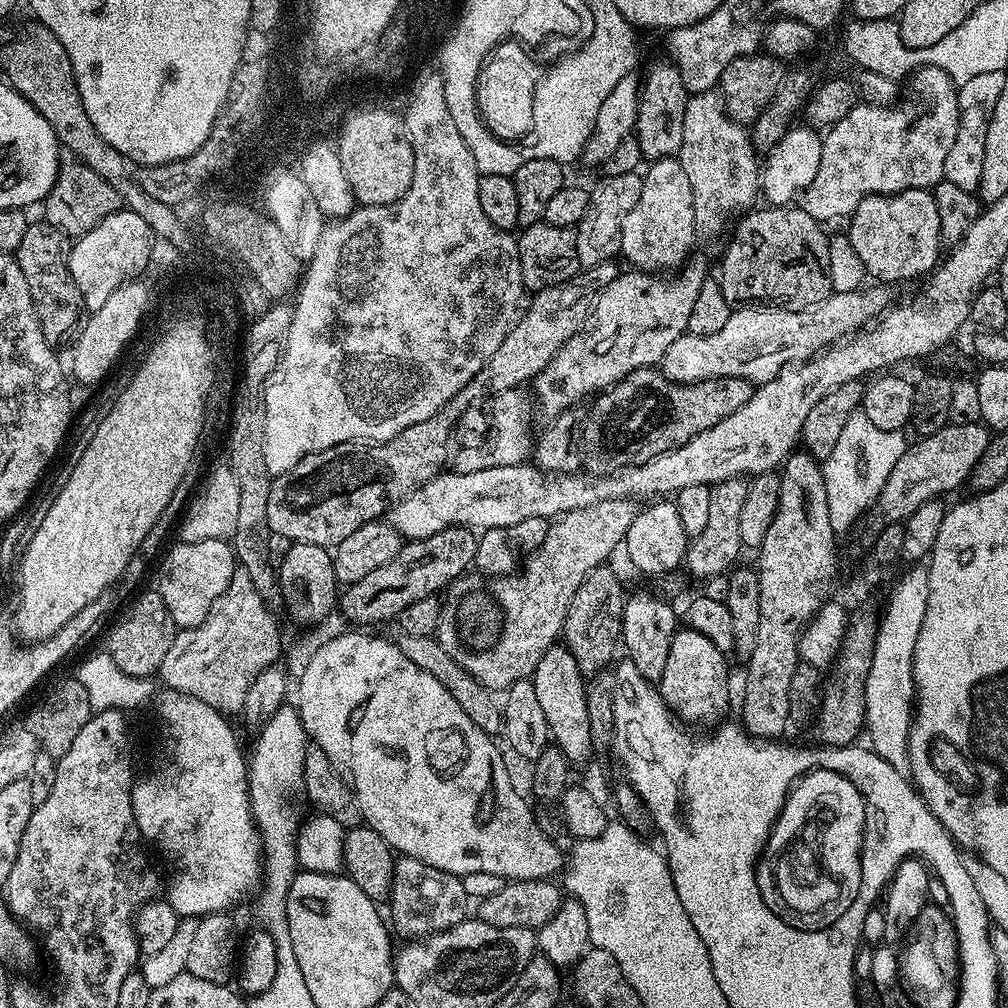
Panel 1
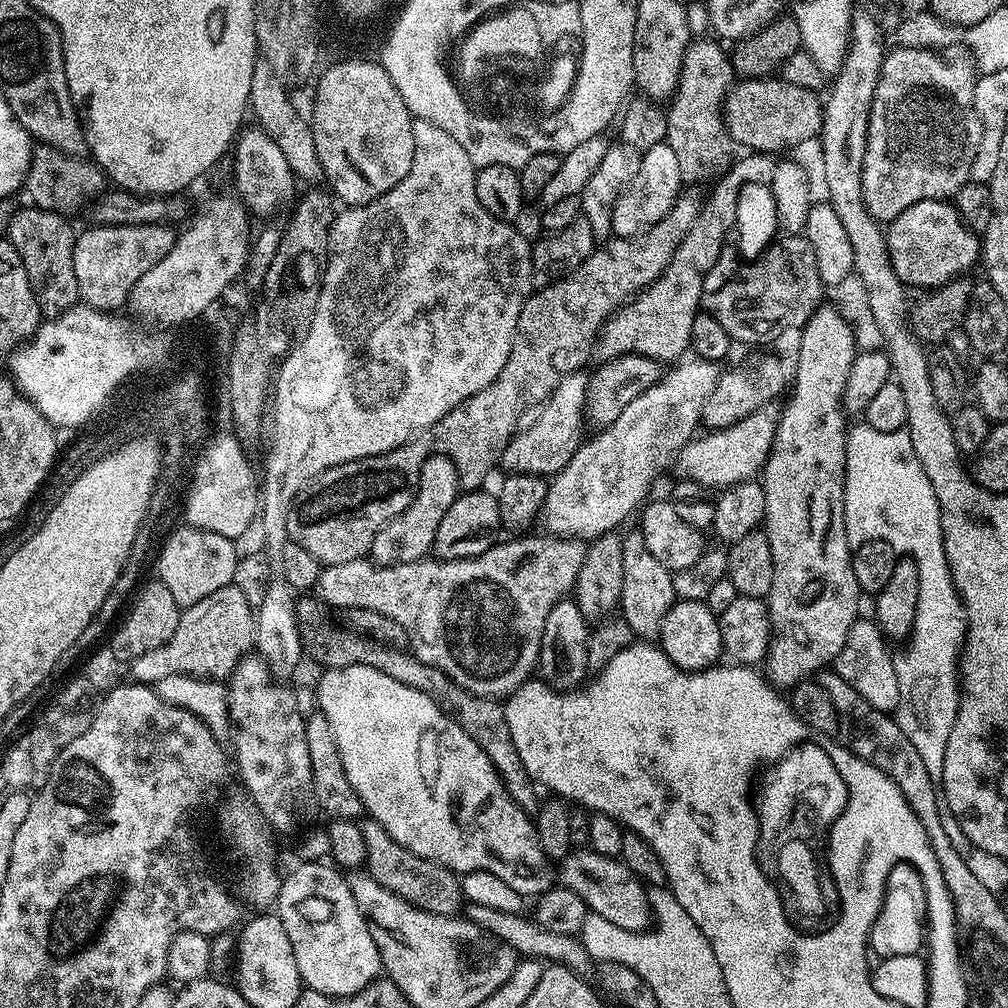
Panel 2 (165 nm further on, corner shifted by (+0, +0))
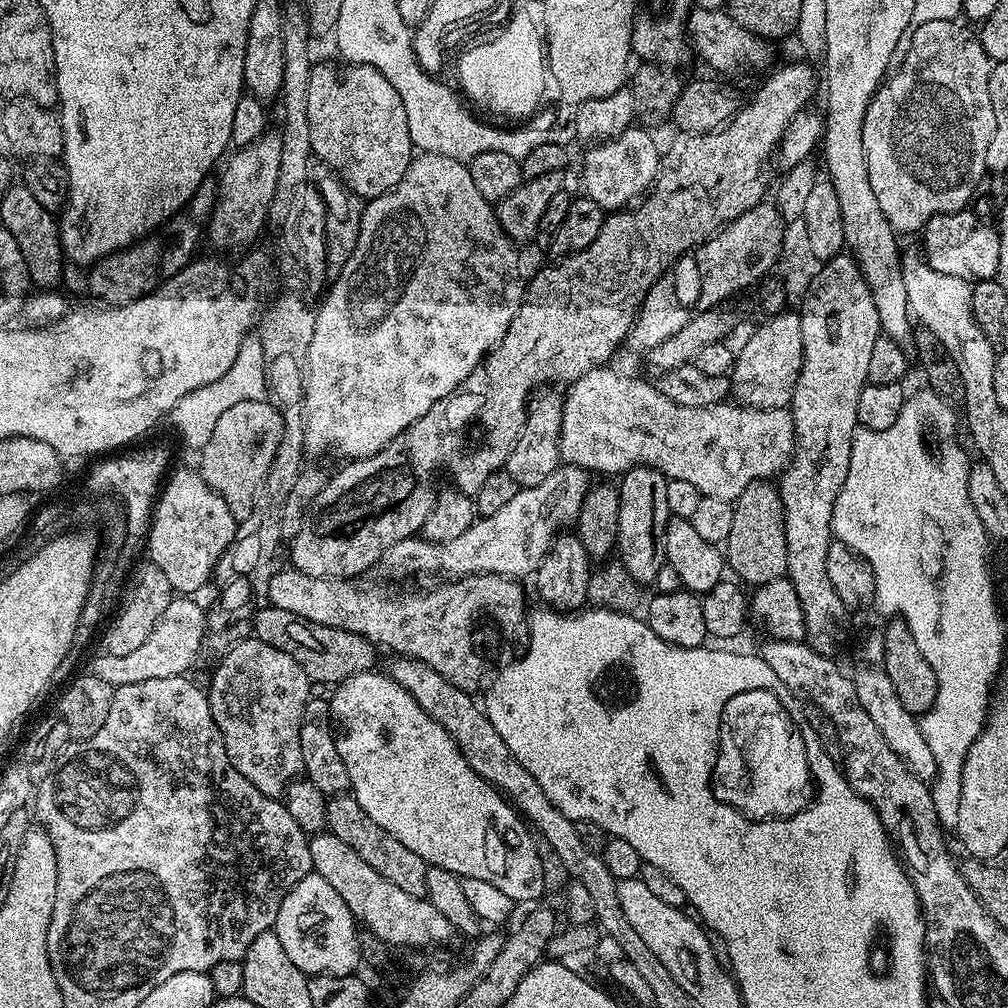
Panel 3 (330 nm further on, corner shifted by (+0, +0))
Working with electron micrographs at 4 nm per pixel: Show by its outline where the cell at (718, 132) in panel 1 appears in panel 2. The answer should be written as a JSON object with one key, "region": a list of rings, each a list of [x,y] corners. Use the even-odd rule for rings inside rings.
{"region":[[[696,38],[688,45],[682,58],[678,86],[666,108],[668,113],[666,142],[678,157],[680,175],[685,181],[704,180],[711,172],[723,173],[733,159],[734,141],[724,126],[723,103],[734,83],[734,73],[725,45],[715,39],[712,40]]]}

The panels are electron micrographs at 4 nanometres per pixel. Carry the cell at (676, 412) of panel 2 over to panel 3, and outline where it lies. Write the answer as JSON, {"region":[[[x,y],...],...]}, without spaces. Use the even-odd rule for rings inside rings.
{"region":[[[561,466],[554,470],[554,474],[550,474],[550,478],[546,478],[546,482],[538,482],[538,486],[517,490],[514,498],[506,502],[506,506],[500,507],[496,513],[489,516],[480,516],[463,534],[458,534],[458,538],[450,538],[450,542],[439,544],[423,538],[398,541],[384,553],[383,567],[388,567],[396,576],[412,576],[415,572],[421,572],[424,576],[440,576],[436,578],[459,578],[485,572],[513,578],[531,577],[550,550],[553,540],[567,529],[564,528],[567,524],[575,525],[589,487],[590,476],[585,469]]]}

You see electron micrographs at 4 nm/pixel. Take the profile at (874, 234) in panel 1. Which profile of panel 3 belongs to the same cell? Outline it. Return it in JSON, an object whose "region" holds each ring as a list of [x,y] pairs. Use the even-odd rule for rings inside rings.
{"region":[[[970,210],[938,214],[922,230],[924,261],[938,274],[950,274],[969,282],[991,280],[998,270],[1000,233],[987,220],[979,220]]]}

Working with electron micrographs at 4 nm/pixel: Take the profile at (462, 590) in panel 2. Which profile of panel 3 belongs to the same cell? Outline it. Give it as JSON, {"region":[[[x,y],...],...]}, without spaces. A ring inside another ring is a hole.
{"region":[[[285,566],[268,580],[267,603],[322,626],[357,632],[381,649],[389,648],[392,654],[426,662],[442,678],[469,694],[485,683],[492,655],[499,648],[523,645],[529,637],[530,608],[524,605],[523,583],[511,576],[483,572],[437,583],[440,585],[429,592],[404,592],[401,596],[368,579],[314,578]]]}

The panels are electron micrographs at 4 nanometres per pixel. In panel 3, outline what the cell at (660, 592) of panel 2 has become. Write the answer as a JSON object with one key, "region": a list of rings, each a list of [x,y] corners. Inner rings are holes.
{"region":[[[631,468],[619,477],[618,487],[618,538],[616,552],[622,565],[641,586],[651,585],[658,578],[658,570],[666,563],[664,559],[664,531],[670,519],[666,506],[668,477],[656,468]]]}

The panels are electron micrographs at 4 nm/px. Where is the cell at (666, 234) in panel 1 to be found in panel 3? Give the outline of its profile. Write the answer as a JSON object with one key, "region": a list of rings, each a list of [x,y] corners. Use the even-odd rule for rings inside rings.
{"region":[[[633,126],[610,140],[593,143],[584,156],[583,195],[606,210],[624,210],[639,201],[655,184],[662,155],[661,149],[656,149],[655,138],[648,132],[651,131],[647,127]]]}

